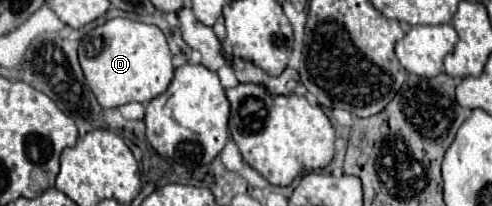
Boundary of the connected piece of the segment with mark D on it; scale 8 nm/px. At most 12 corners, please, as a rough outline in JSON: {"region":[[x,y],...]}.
{"region":[[113,18],[79,60],[103,108],[149,104],[173,80],[157,26]]}

